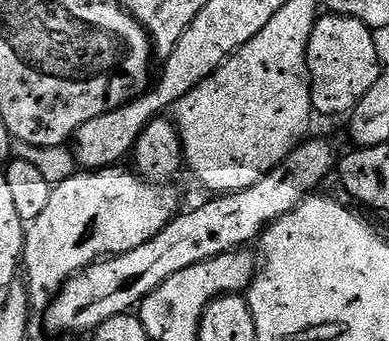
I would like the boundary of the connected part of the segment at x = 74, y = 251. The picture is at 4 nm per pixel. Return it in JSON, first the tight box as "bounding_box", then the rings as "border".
{"bounding_box":[23,167,182,310],"border":[[[125,167],[78,171],[71,179],[54,185],[47,207],[40,213],[39,219],[28,222],[25,230],[23,280],[29,289],[30,310],[48,309],[65,282],[88,265],[104,261],[106,257],[118,257],[121,253],[135,251],[135,247],[143,247],[147,239],[155,239],[155,235],[159,235],[159,231],[163,231],[182,208],[181,197],[173,187],[169,183],[146,181],[136,172],[128,173]]]}

